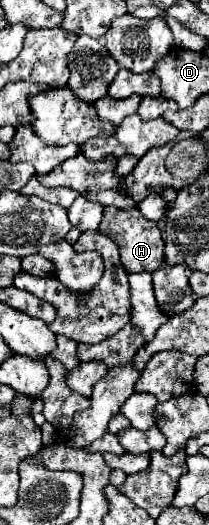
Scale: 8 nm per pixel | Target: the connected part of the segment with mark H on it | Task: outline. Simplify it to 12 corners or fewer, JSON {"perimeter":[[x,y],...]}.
{"perimeter":[[137,208],[103,210],[99,232],[119,246],[123,268],[163,264],[157,224]]}

